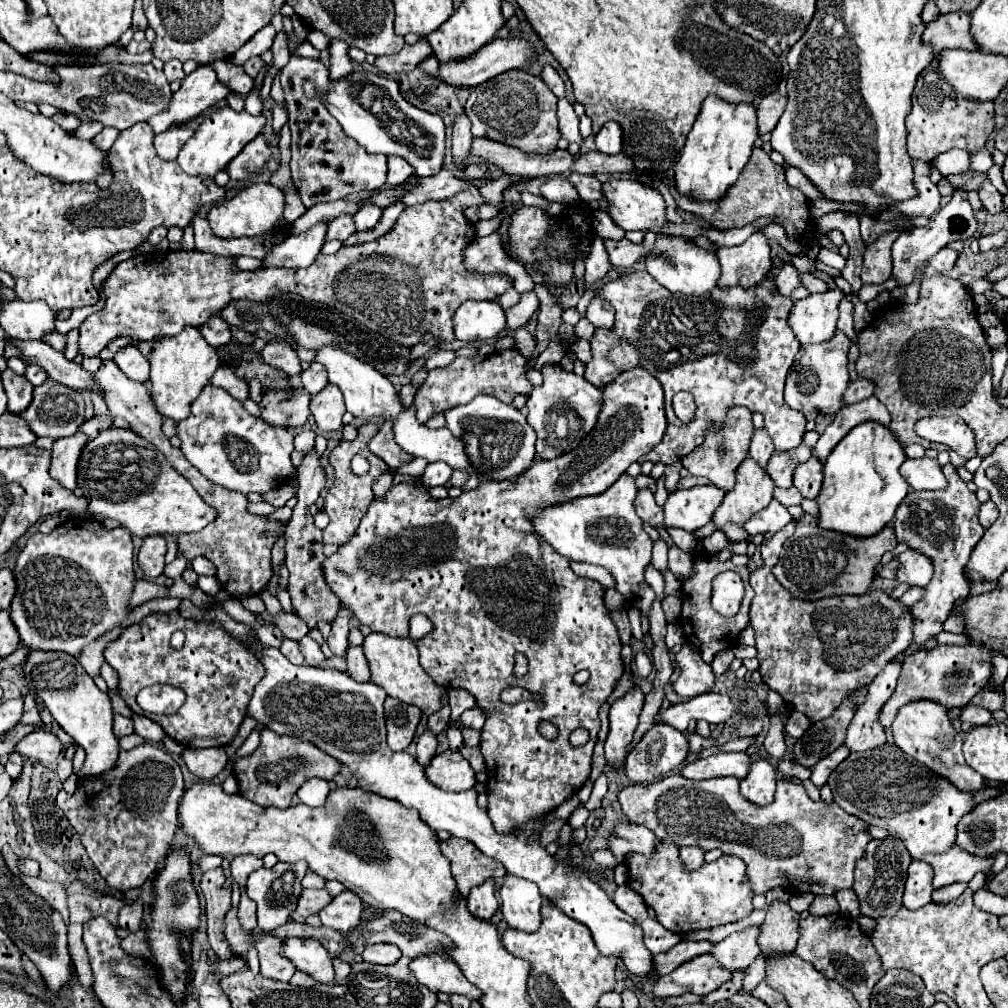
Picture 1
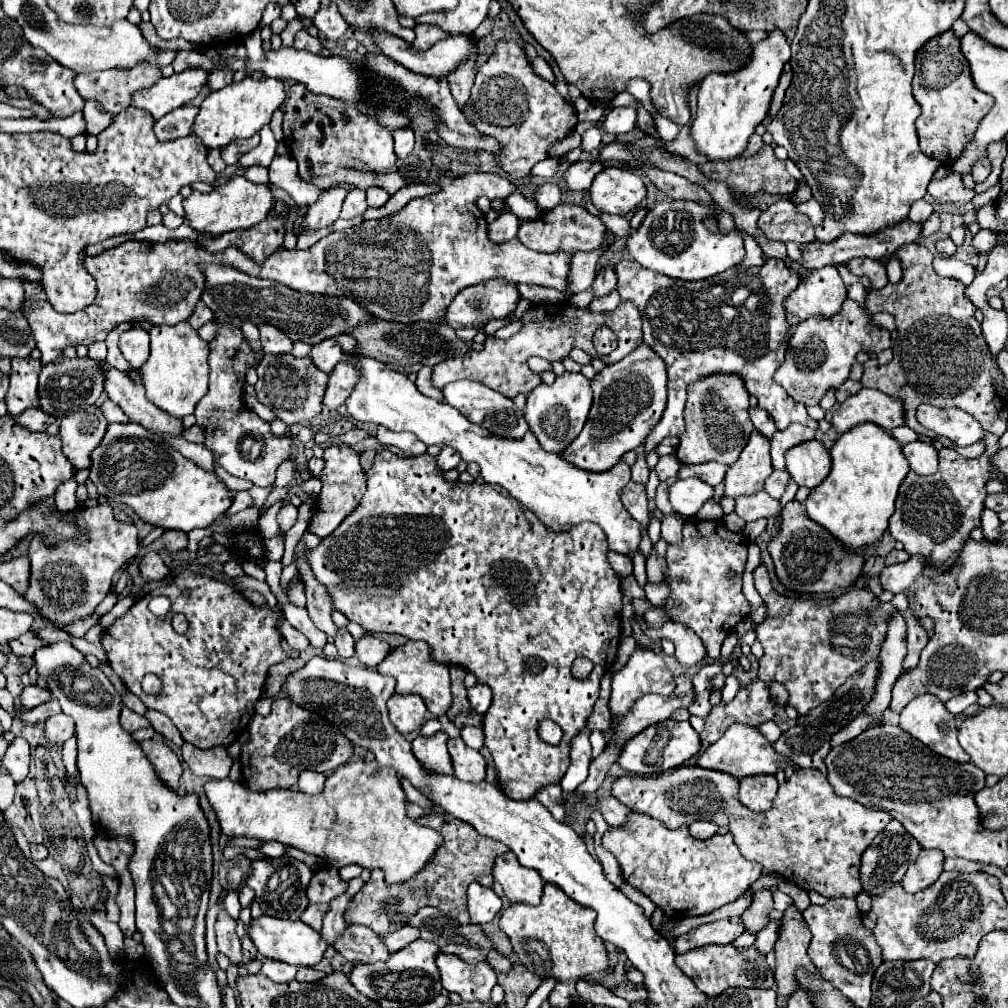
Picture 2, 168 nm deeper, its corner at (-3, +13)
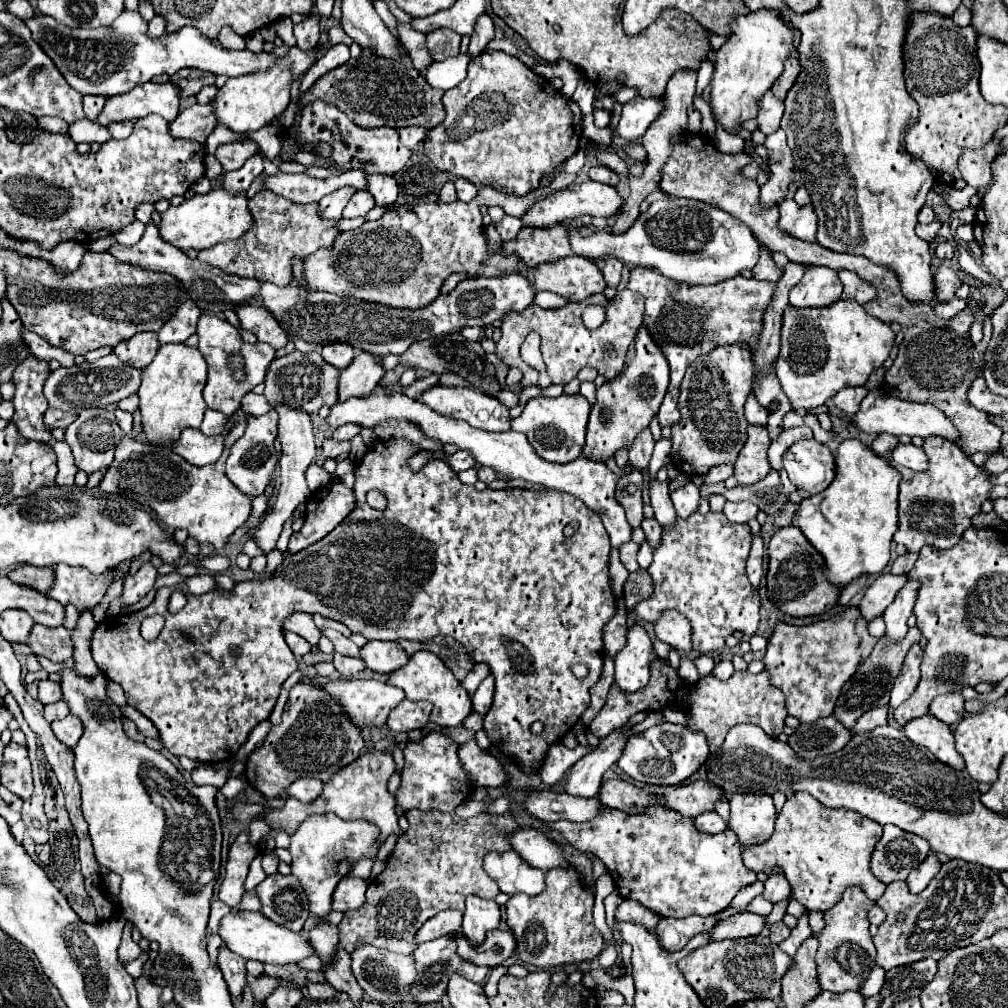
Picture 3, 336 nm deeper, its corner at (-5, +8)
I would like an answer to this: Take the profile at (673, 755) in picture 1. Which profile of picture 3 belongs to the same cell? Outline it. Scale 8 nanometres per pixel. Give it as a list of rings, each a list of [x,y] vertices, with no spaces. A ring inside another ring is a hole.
[[[664,722],[632,736],[622,752],[622,758],[618,760],[618,766],[638,782],[674,786],[692,776],[706,762],[708,754],[708,742],[706,736],[702,736],[702,732],[694,732],[690,728]]]

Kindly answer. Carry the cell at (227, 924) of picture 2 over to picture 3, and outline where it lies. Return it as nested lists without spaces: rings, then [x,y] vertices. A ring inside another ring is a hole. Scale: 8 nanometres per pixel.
[[[220,946],[220,954],[218,954],[218,966],[224,974],[224,980],[228,984],[228,990],[232,994],[232,998],[240,998],[242,988],[246,986],[246,968],[244,968],[246,960],[242,960],[238,954],[230,952],[226,946]]]

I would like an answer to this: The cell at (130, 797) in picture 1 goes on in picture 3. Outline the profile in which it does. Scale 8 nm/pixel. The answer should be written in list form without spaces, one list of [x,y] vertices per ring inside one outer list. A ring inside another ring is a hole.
[[[128,922],[128,924],[124,926],[122,944],[120,944],[120,948],[118,948],[118,954],[120,954],[122,964],[132,962],[132,960],[136,960],[136,958],[142,954],[142,948],[132,940],[132,928],[134,928],[134,924],[132,924],[132,922]]]

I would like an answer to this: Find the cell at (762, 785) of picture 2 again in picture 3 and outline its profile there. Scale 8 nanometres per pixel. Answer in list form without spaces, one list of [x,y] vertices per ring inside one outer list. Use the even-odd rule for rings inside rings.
[[[734,794],[730,798],[730,828],[742,844],[758,844],[774,830],[776,808],[770,794]]]

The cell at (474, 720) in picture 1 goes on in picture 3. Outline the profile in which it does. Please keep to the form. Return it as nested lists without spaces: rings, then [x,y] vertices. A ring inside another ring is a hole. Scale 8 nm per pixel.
[[[488,676],[488,678],[478,686],[478,690],[476,690],[474,696],[472,696],[472,706],[474,706],[474,710],[484,716],[484,714],[490,710],[490,706],[492,706],[492,698],[494,698],[494,678]]]

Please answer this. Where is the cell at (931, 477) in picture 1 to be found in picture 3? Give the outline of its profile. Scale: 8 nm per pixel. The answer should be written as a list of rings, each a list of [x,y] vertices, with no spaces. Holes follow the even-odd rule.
[[[900,444],[894,452],[892,452],[892,460],[896,464],[902,464],[910,470],[916,472],[924,472],[924,468],[928,470],[928,456],[922,448],[914,446],[914,444]]]

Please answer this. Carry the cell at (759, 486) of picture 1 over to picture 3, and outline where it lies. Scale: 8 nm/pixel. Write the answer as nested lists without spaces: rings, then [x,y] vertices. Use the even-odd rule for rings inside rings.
[[[748,426],[748,440],[738,454],[738,460],[734,462],[734,478],[738,486],[756,484],[770,472],[770,462],[766,456],[766,450],[770,446],[770,436],[766,428]]]

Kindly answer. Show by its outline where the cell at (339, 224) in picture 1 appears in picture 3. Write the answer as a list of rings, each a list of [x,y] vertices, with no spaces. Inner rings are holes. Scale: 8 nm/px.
[[[356,192],[344,208],[344,218],[360,218],[366,216],[368,210],[374,208],[374,198],[370,192]]]

